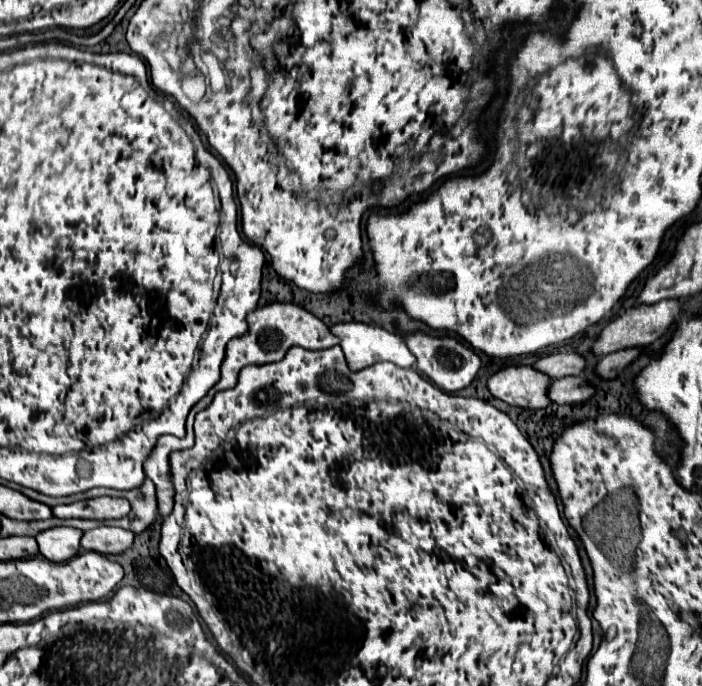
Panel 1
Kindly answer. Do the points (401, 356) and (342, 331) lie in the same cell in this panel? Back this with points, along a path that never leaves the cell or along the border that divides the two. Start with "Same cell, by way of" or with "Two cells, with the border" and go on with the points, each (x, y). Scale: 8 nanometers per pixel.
Same cell, by way of (398, 352)

